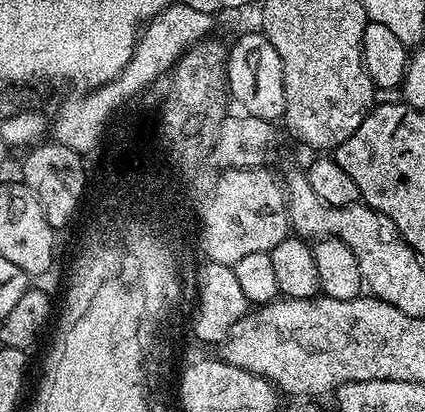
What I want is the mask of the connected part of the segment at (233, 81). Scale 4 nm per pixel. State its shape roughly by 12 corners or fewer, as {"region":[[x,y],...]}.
{"region":[[257,29],[228,48],[228,94],[240,110],[285,114],[283,65]]}

